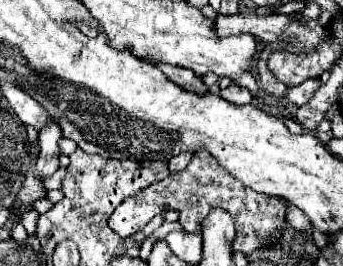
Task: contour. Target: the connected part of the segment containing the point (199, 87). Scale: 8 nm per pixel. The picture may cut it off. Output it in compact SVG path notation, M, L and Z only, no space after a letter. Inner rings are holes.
M152 61L156 67L160 67L160 71L164 71L164 75L176 83L178 87L186 89L186 91L192 91L192 93L204 93L208 91L208 87L202 83L202 77L192 73L192 69L186 69L186 67L176 67L176 65L164 65L162 61Z

